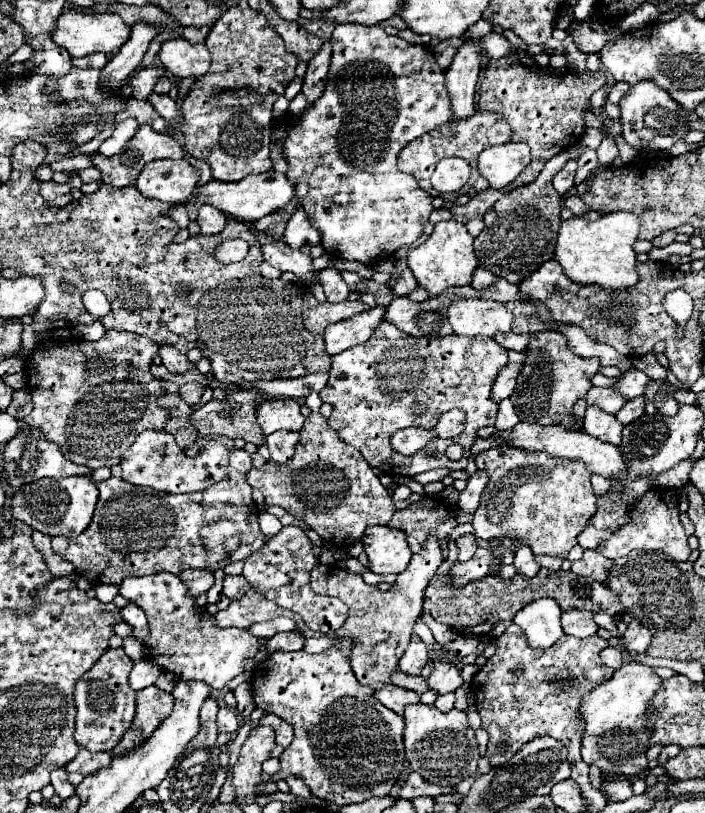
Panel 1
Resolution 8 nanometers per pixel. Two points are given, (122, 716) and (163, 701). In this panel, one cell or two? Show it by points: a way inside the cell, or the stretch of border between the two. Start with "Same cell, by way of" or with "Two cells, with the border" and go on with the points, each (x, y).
Two cells, with the border (111, 753), (116, 744), (122, 739), (122, 736), (128, 731), (134, 719), (136, 691)

